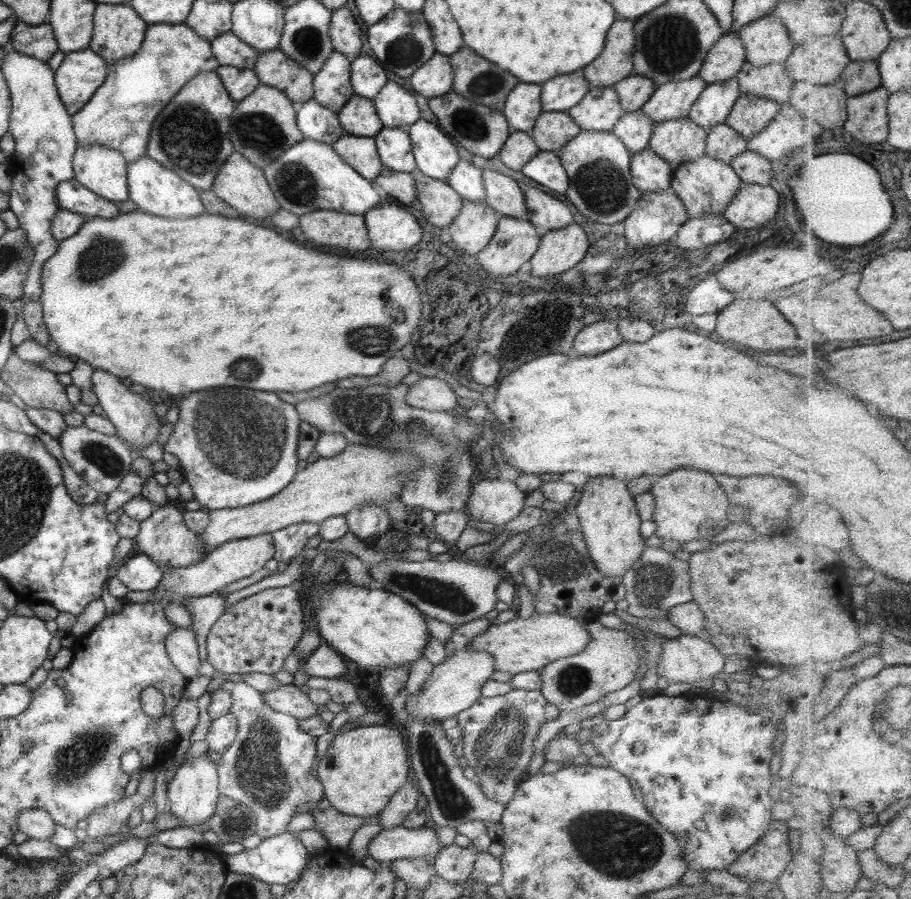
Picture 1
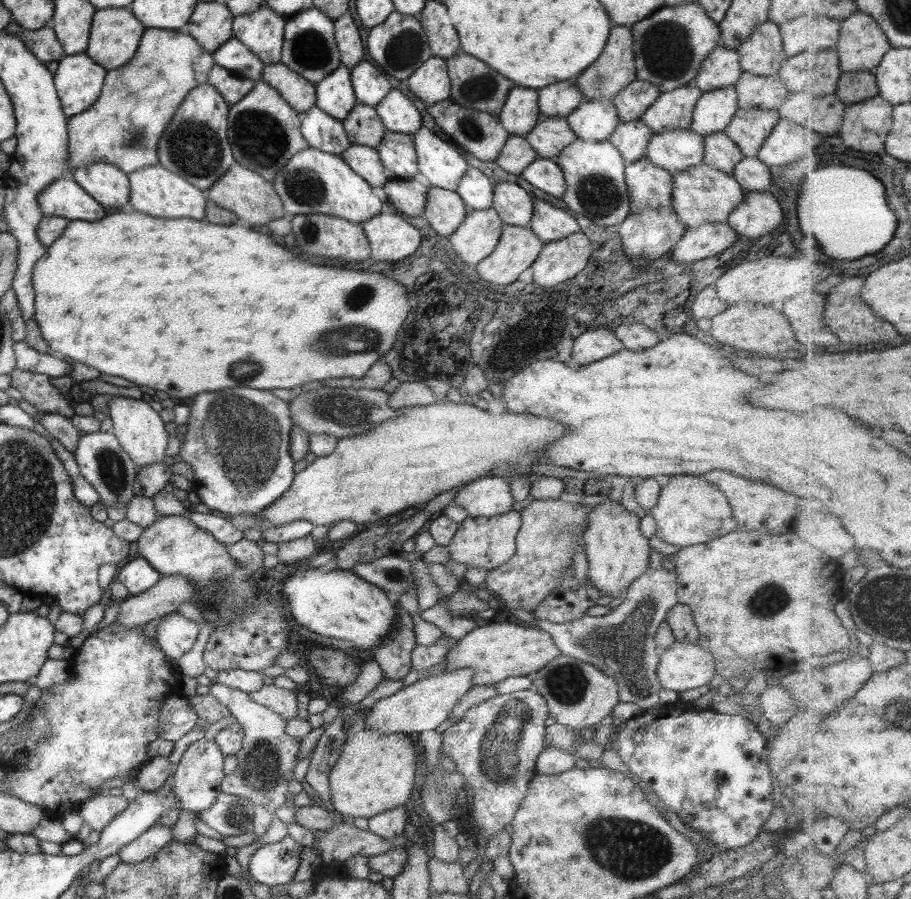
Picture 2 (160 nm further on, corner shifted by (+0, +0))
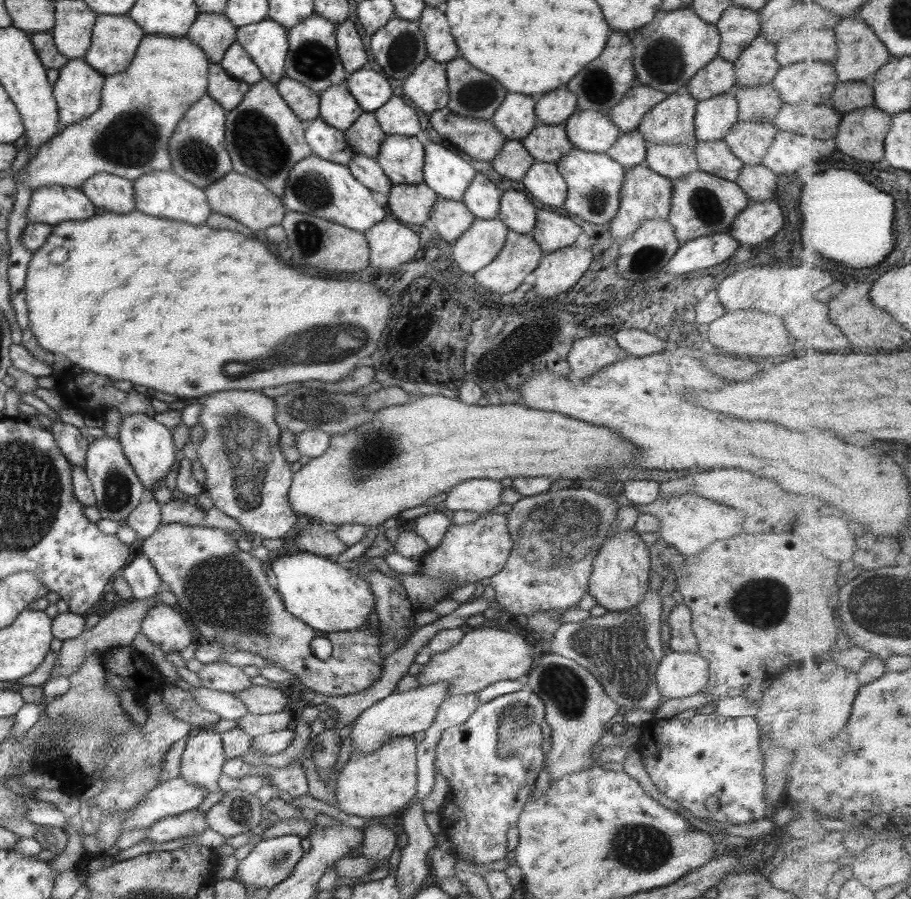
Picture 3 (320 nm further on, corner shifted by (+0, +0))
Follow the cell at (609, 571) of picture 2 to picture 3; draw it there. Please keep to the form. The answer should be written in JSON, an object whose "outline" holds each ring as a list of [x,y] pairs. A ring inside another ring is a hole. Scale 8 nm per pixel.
{"outline":[[[628,528],[616,534],[608,533],[608,539],[600,546],[591,565],[586,593],[595,599],[597,606],[605,608],[606,612],[623,612],[633,608],[643,600],[648,591],[650,564],[648,547],[641,541],[635,529]]]}

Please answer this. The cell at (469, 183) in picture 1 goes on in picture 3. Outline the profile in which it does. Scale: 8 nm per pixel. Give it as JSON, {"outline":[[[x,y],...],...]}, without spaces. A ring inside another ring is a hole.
{"outline":[[[476,173],[471,184],[465,189],[461,202],[467,210],[481,220],[496,218],[502,191],[497,189],[482,173]]]}

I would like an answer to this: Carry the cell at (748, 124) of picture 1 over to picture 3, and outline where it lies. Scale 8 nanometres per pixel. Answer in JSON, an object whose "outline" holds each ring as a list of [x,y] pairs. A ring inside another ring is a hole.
{"outline":[[[736,121],[722,141],[743,165],[760,164],[776,133],[769,122]]]}

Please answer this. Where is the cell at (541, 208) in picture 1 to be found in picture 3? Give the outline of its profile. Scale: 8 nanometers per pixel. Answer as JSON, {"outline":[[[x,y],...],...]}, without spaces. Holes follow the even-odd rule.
{"outline":[[[536,209],[536,221],[531,230],[531,238],[539,245],[543,255],[573,244],[582,228],[569,217]]]}

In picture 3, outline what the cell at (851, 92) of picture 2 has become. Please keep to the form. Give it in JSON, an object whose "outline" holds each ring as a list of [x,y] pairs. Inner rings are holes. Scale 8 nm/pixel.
{"outline":[[[850,80],[838,82],[832,96],[832,106],[841,113],[849,113],[858,108],[865,108],[874,104],[874,88],[870,81]]]}

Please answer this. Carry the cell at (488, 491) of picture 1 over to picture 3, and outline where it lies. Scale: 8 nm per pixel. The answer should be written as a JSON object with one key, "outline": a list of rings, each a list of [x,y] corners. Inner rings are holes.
{"outline":[[[486,479],[465,480],[446,493],[447,498],[441,506],[446,506],[447,510],[452,512],[467,511],[485,514],[490,508],[501,504],[501,492],[503,492],[503,489],[499,481]]]}

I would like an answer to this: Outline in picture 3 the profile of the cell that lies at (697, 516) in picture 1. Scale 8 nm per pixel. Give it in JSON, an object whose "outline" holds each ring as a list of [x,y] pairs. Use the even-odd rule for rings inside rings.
{"outline":[[[685,493],[667,499],[657,498],[639,512],[655,516],[659,520],[660,538],[674,546],[685,557],[698,554],[717,540],[727,540],[743,532],[744,514],[740,510],[717,504],[694,493]]]}

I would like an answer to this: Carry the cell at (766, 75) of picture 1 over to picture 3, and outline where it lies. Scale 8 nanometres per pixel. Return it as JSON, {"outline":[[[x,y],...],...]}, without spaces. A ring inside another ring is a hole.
{"outline":[[[771,84],[759,85],[757,88],[736,88],[737,116],[741,122],[769,122],[775,118],[780,109],[778,92]]]}

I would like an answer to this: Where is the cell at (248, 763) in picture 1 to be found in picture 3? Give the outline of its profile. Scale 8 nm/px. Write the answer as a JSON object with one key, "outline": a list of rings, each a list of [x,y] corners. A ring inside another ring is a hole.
{"outline":[[[205,687],[193,688],[190,692],[197,706],[216,714],[219,718],[236,720],[247,714],[247,708],[243,702],[234,697],[233,693],[211,690]]]}

